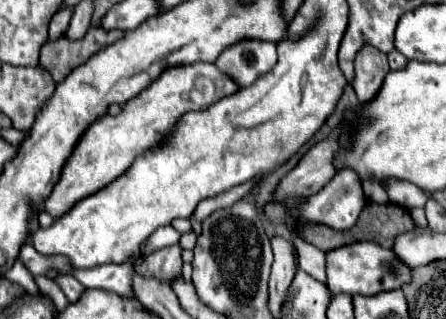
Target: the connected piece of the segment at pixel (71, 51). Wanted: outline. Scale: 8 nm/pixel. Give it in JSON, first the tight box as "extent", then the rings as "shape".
{"extent":[39,27,121,83],"shape":[[[89,27],[87,35],[77,41],[71,41],[63,35],[57,41],[47,41],[43,45],[39,65],[47,69],[57,83],[61,83],[71,73],[71,69],[79,67],[79,63],[85,63],[91,53],[99,51],[103,45],[115,43],[121,37],[121,31],[105,31],[101,27]]]}

